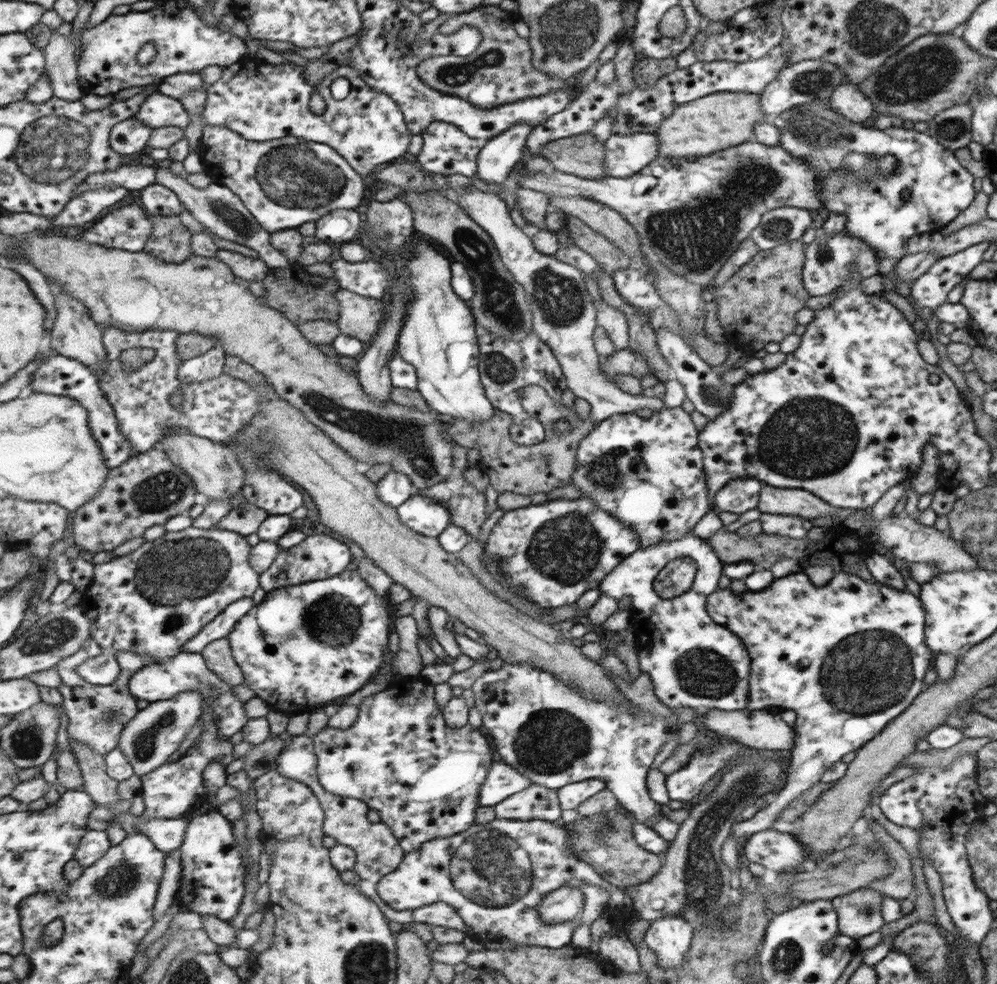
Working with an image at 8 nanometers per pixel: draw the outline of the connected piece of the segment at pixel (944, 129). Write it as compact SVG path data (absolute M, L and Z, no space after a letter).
M969 103L953 105L928 120L925 134L939 142L945 149L961 152L972 142L970 120Z

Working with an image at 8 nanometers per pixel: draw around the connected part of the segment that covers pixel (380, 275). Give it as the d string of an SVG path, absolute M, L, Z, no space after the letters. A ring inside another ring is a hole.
M341 258L332 267L341 289L376 299L385 296L389 274L381 262L367 258L363 262L352 263Z

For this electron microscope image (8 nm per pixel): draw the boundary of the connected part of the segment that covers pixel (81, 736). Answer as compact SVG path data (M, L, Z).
M91 638L80 650L64 658L58 664L57 669L62 676L63 689L60 690L60 694L64 698L64 710L69 718L67 732L70 738L88 744L106 756L106 754L118 748L124 726L130 723L140 711L139 706L137 706L139 699L131 695L131 691L129 691L129 679L138 670L151 664L152 658L146 656L146 654L120 650L117 658L121 665L119 678L113 684L105 686L88 683L78 673L78 668L101 652L102 648L100 648L98 642Z

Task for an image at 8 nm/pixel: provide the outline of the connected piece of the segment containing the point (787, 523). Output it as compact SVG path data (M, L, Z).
M763 514L758 516L761 530L765 534L778 534L787 538L801 539L805 537L811 520L787 514Z

